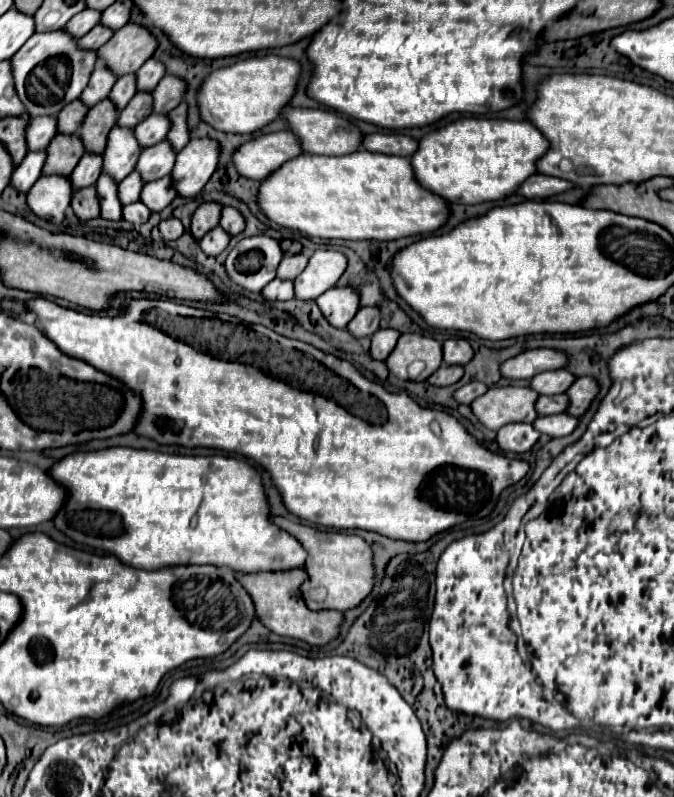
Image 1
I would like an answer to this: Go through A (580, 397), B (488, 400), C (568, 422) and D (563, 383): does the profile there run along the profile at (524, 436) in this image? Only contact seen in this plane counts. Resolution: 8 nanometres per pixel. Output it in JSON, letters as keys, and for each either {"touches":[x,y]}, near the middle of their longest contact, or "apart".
{"A":"apart","B":{"touches":[515,422]},"C":{"touches":[536,428]},"D":"apart"}

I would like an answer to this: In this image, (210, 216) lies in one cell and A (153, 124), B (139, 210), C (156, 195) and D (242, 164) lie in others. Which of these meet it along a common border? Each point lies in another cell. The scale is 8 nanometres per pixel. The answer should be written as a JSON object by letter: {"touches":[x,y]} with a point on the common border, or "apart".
{"A":"apart","B":"apart","C":"apart","D":"apart"}

